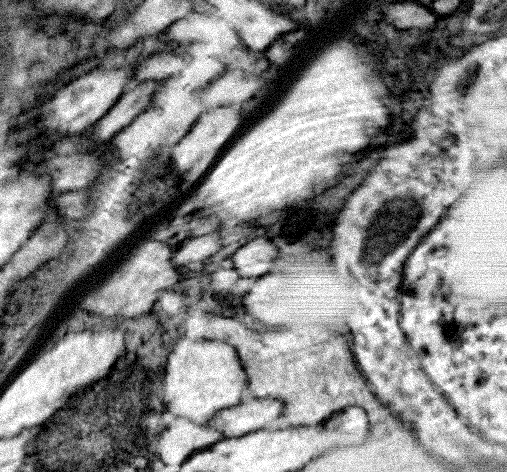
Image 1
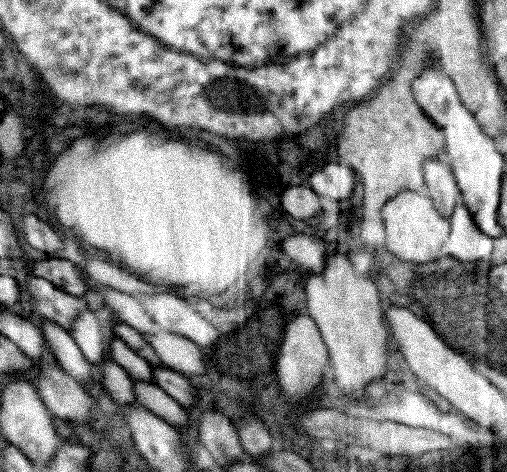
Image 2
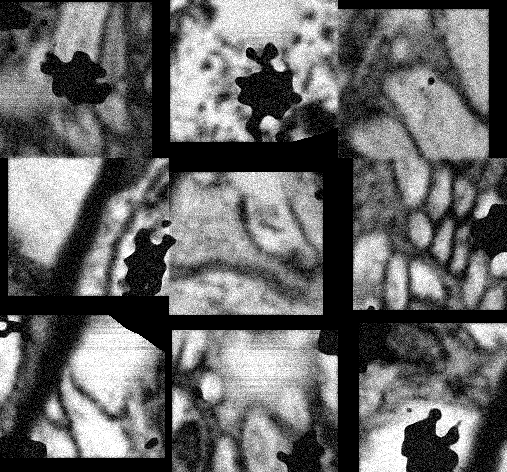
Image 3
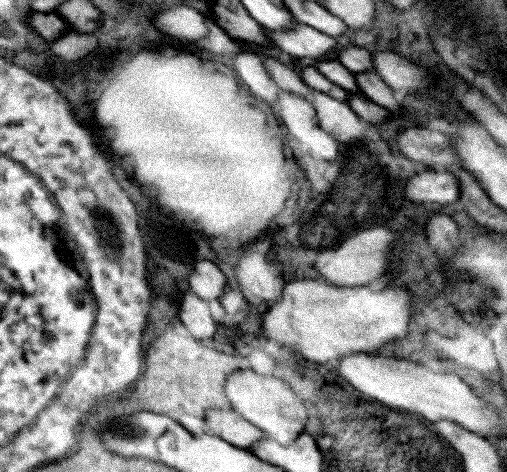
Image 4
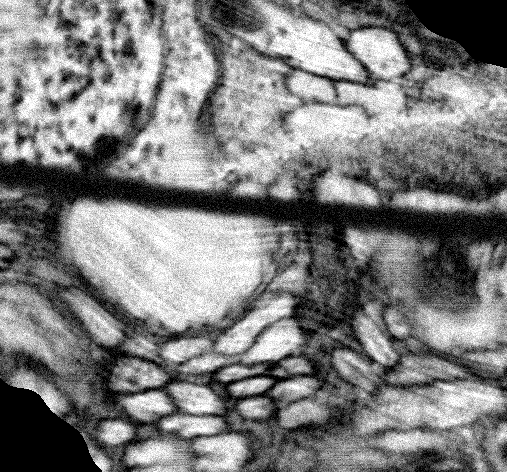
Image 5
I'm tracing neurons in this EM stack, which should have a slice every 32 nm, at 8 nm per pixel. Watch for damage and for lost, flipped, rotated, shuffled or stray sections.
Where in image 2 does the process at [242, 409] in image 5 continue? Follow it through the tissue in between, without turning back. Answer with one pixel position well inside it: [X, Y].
[116, 378]

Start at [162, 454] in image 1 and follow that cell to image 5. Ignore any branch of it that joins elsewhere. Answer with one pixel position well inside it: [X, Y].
[381, 98]

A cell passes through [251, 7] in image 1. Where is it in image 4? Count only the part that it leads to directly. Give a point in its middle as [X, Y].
[264, 7]

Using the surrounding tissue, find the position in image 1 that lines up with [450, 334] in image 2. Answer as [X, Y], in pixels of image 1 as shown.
[90, 401]

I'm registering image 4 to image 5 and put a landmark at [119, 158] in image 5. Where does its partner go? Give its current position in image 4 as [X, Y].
[84, 257]

